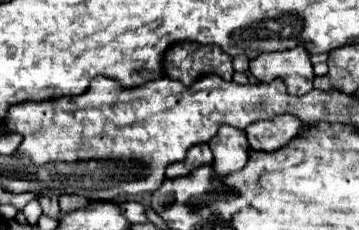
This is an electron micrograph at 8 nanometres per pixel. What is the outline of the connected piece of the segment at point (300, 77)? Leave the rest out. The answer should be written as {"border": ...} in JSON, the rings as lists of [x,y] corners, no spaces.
{"border":[[[301,45],[289,51],[259,55],[249,63],[249,71],[261,83],[281,77],[291,95],[305,95],[313,89],[313,65],[309,61],[309,53]]]}

